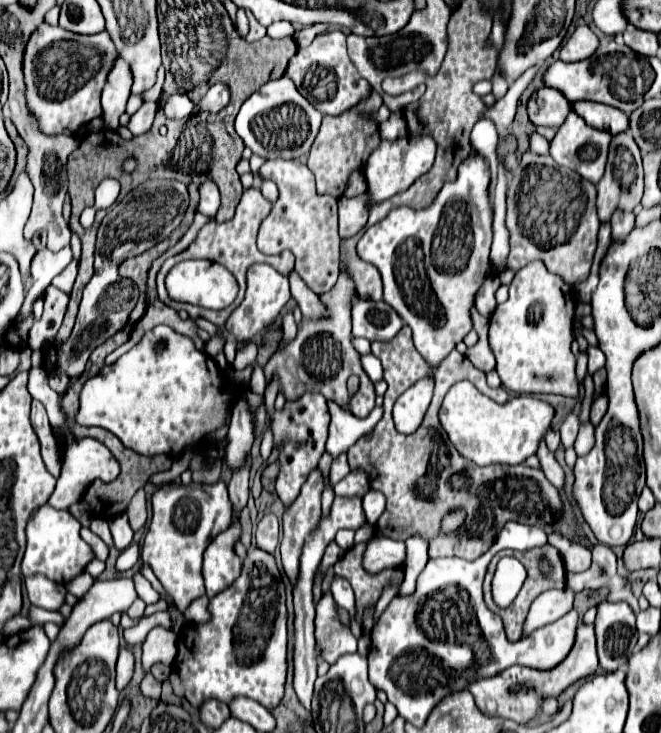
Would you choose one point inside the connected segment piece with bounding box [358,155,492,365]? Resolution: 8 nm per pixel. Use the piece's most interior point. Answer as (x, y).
(432, 262)

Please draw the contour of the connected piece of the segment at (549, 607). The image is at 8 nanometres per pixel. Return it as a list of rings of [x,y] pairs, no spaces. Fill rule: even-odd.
[[[566,585],[566,589],[550,589],[544,591],[530,607],[530,613],[526,617],[526,627],[524,627],[524,635],[532,633],[534,629],[552,623],[556,619],[560,619],[566,611],[572,609],[574,603],[574,591]]]

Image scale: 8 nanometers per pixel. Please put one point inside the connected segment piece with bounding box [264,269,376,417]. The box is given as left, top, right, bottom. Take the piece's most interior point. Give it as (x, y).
(321, 357)

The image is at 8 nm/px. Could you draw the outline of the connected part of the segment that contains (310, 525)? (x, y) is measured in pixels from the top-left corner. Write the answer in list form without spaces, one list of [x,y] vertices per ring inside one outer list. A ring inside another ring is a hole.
[[[316,469],[310,473],[298,499],[284,511],[280,553],[282,567],[290,583],[298,581],[298,557],[302,555],[302,545],[306,543],[306,537],[314,531],[314,525],[318,525],[318,517],[322,517],[320,509],[322,491],[324,491],[322,473]]]

